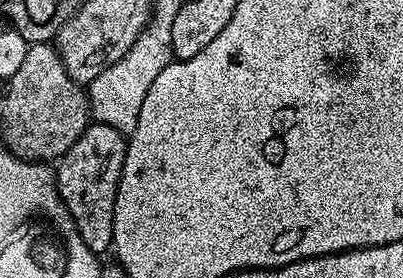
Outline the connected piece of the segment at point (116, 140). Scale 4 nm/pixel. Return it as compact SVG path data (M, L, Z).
M94 122L87 126L84 134L80 134L80 138L76 138L76 142L72 142L70 149L62 155L62 159L56 164L54 176L58 185L59 196L63 200L64 206L68 208L68 213L72 214L80 238L84 238L86 245L95 254L109 253L114 243L114 207L120 186L120 174L126 157L127 143L127 137L122 135L120 130Z

